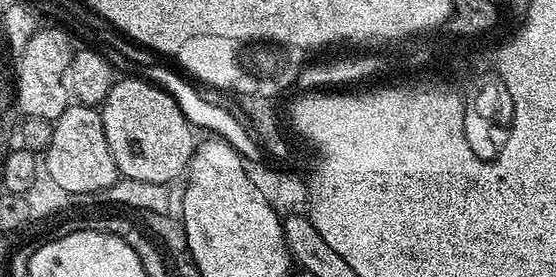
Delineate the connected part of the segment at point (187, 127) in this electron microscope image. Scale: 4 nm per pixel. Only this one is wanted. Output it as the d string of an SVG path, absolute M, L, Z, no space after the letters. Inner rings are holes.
M145 76L126 77L123 81L122 78L115 80L112 91L108 91L101 103L100 112L104 123L104 139L108 139L112 159L123 178L144 180L145 183L168 184L177 182L189 170L190 160L194 158L196 148L196 130L184 117L172 95L147 81Z

